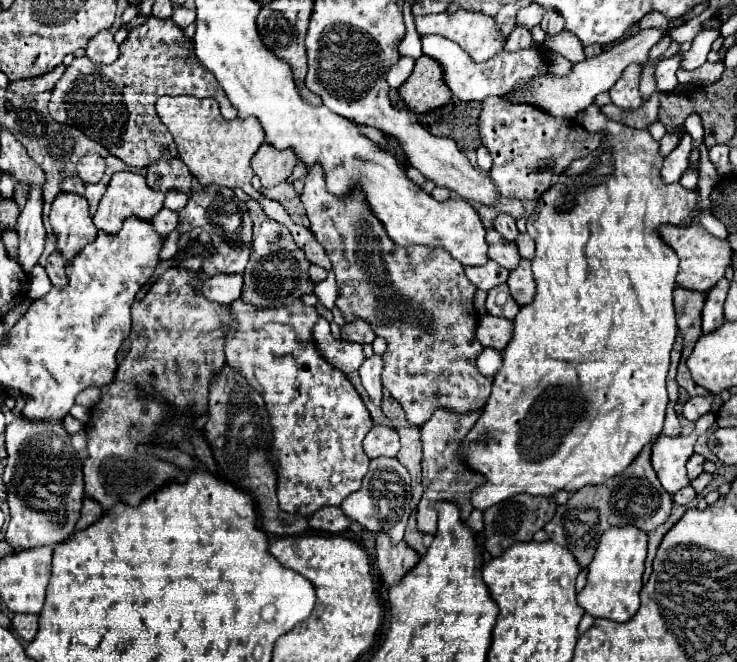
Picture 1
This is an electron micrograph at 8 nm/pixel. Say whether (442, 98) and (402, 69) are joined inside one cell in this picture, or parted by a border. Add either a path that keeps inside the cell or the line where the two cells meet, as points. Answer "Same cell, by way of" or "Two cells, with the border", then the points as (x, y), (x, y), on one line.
Two cells, with the border (397, 89), (400, 89), (402, 87), (402, 84), (404, 84), (404, 82), (406, 82), (406, 80), (412, 75), (415, 66), (415, 61)

